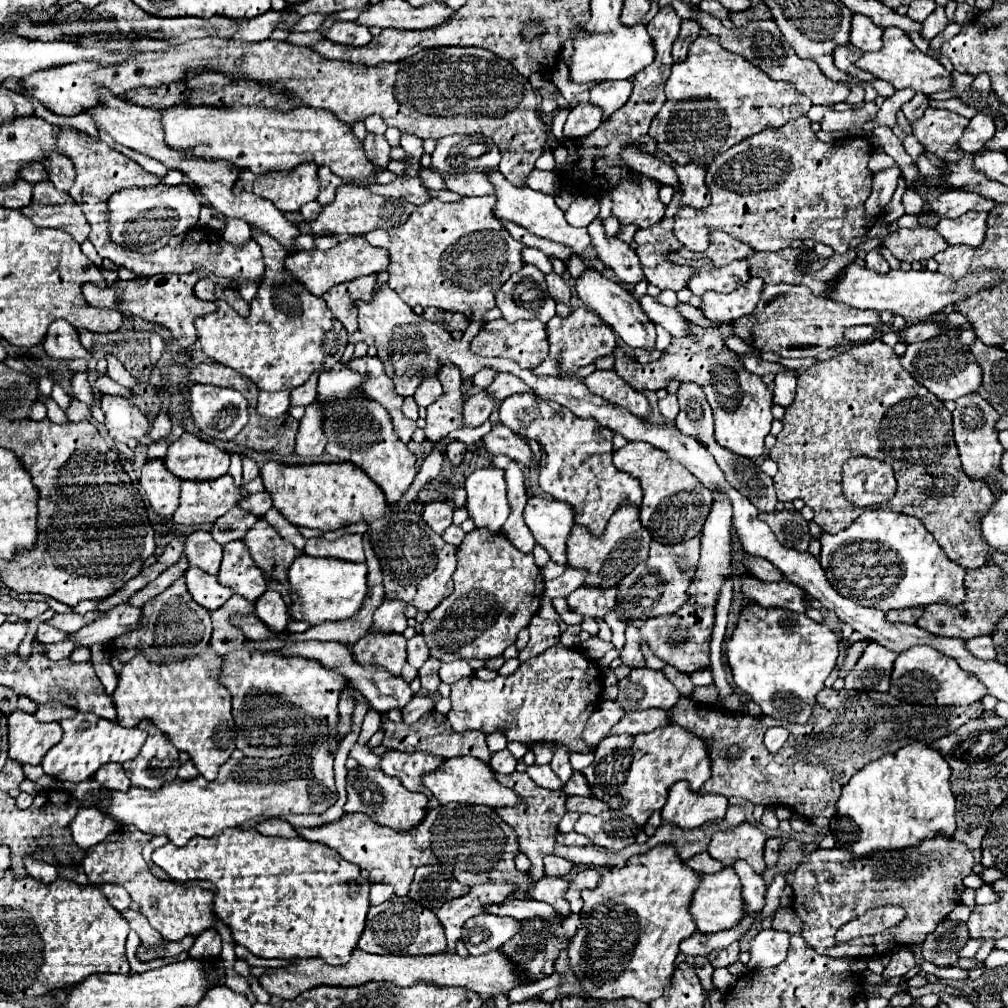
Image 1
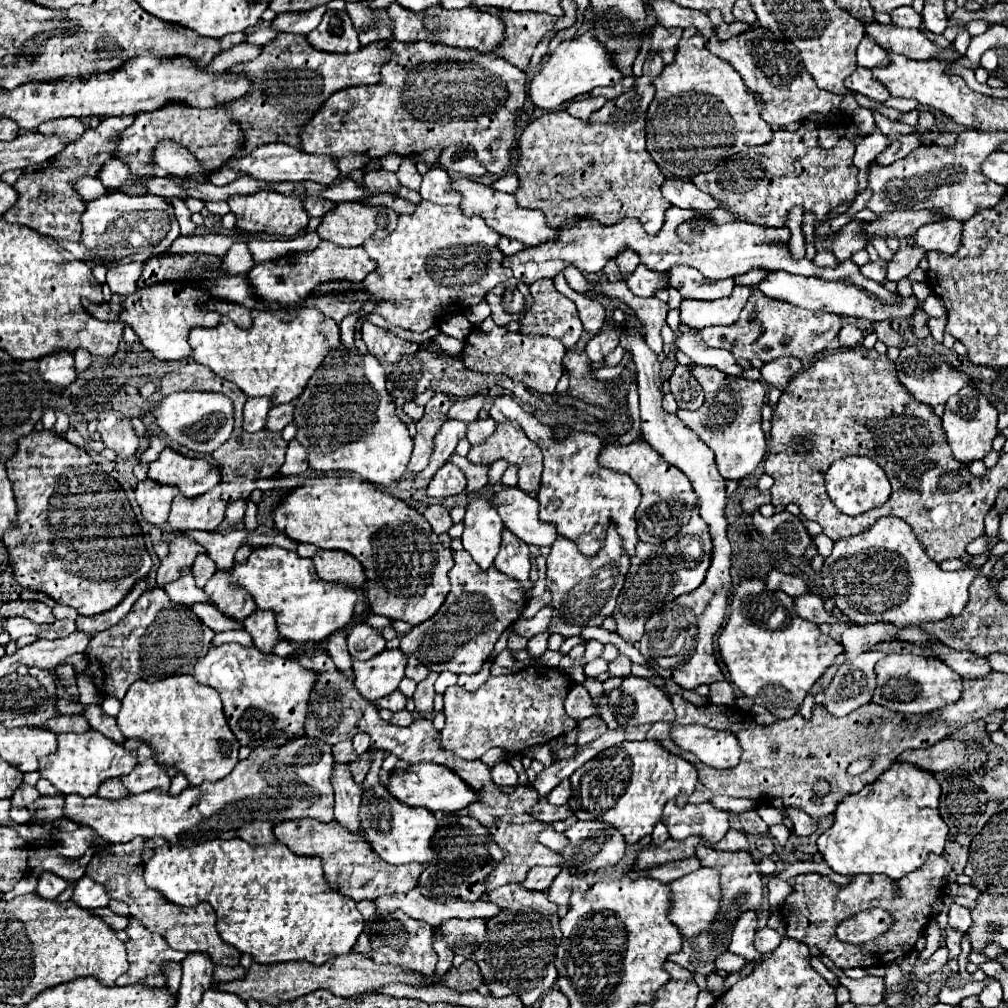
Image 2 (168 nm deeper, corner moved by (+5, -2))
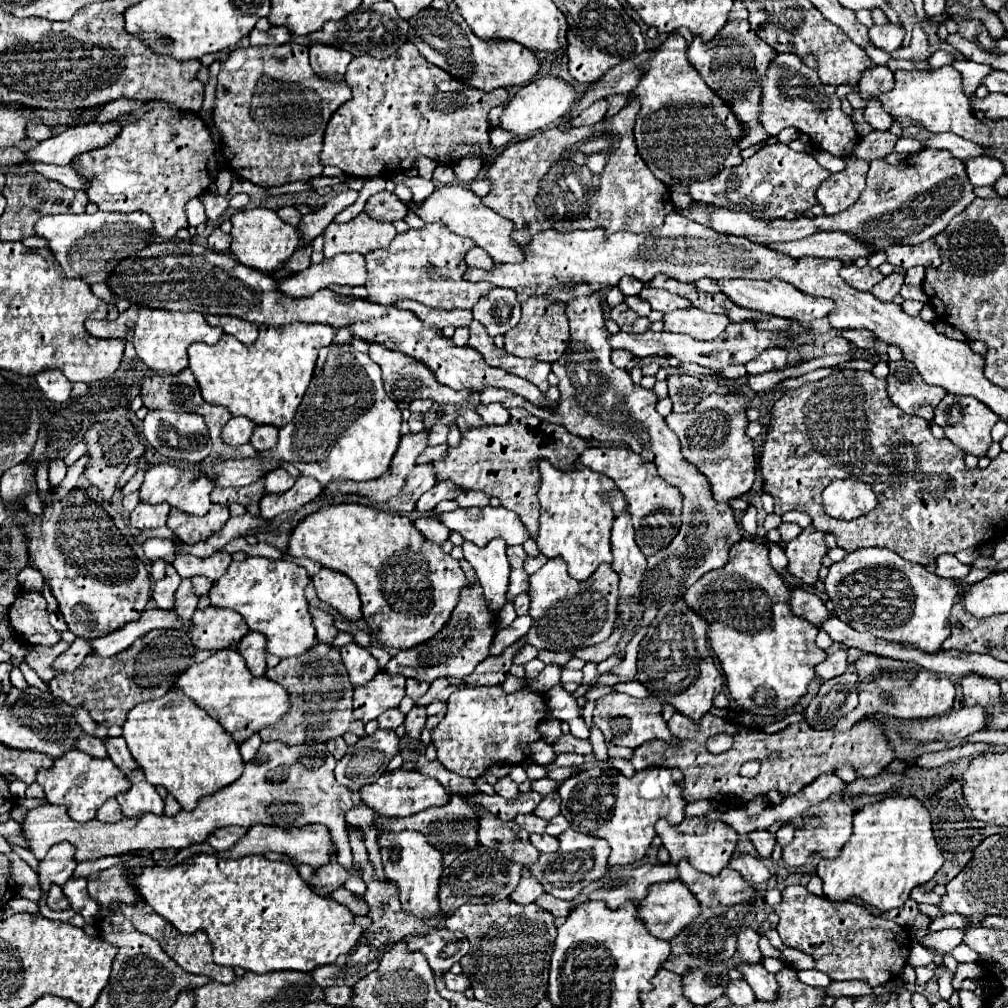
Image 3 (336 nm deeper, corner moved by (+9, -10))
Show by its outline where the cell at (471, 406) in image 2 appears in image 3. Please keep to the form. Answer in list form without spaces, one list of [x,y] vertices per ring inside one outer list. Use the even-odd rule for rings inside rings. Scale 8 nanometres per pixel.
[[[436,424],[436,426],[432,426],[432,428],[430,428],[430,436],[428,436],[428,444],[430,444],[430,446],[444,444],[448,432],[450,432],[450,426],[448,426],[448,424]]]

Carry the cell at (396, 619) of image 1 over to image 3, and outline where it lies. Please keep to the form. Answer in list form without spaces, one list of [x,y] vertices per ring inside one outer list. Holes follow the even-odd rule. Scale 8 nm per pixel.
[[[356,642],[338,648],[338,652],[342,656],[342,662],[348,670],[350,682],[354,686],[364,686],[366,682],[370,682],[380,672],[378,660],[366,648],[362,648]]]

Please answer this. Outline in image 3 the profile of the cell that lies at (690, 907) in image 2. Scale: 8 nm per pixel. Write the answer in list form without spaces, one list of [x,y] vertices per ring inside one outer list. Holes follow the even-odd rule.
[[[680,880],[658,882],[650,886],[644,900],[638,902],[638,916],[646,928],[662,940],[672,940],[684,926],[700,914],[696,896]]]

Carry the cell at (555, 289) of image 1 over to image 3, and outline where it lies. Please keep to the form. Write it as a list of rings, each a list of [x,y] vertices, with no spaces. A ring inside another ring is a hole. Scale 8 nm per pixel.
[[[546,296],[528,298],[522,304],[520,322],[504,338],[506,338],[504,348],[514,356],[556,362],[556,358],[560,358],[560,354],[564,354],[564,350],[568,348],[568,338],[570,338],[568,318],[564,314],[564,302],[552,302]]]

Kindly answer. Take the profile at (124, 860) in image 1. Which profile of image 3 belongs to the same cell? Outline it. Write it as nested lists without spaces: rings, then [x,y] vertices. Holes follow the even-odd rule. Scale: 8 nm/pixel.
[[[144,900],[136,902],[136,904],[120,904],[120,910],[124,912],[124,916],[128,920],[132,920],[132,924],[136,926],[136,930],[148,934],[150,938],[158,940],[164,948],[164,952],[178,964],[182,966],[186,972],[190,974],[204,974],[216,982],[222,982],[222,984],[230,984],[234,980],[234,970],[232,968],[224,968],[224,966],[216,966],[214,960],[212,960],[212,946],[208,942],[208,936],[204,934],[204,930],[198,930],[196,934],[180,934],[168,920],[160,918]]]

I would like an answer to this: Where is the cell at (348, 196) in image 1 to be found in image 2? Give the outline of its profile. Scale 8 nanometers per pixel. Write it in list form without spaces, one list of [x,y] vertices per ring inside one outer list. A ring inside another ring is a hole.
[[[342,202],[334,212],[326,214],[316,232],[322,240],[330,240],[338,246],[362,246],[378,232],[378,218],[382,214],[388,216],[388,210],[370,208],[360,202]]]

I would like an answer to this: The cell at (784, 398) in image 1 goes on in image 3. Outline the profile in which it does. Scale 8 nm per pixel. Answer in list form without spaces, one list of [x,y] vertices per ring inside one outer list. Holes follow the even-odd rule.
[[[768,348],[764,354],[760,354],[756,360],[748,362],[746,370],[750,376],[758,376],[772,370],[782,370],[788,366],[788,352],[784,348]]]

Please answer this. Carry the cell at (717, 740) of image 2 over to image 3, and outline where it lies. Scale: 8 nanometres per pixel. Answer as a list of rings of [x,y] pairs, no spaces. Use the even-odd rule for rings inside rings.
[[[612,692],[598,700],[594,710],[594,724],[604,732],[608,742],[614,742],[616,746],[628,746],[636,748],[648,740],[660,738],[666,742],[672,742],[672,732],[668,730],[666,720],[662,718],[662,704],[654,698],[632,698],[622,692]]]

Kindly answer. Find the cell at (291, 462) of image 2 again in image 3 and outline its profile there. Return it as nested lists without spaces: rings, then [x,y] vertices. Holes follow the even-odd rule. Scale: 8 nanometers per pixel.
[[[276,468],[276,470],[270,470],[266,474],[266,492],[272,492],[272,494],[282,494],[286,490],[290,490],[294,486],[296,478],[290,476],[284,468]]]

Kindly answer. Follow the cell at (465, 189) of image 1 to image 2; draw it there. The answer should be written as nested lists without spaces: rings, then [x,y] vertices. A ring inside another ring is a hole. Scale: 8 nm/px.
[[[430,168],[426,174],[422,174],[420,194],[424,200],[436,202],[436,204],[456,204],[456,206],[460,204],[460,194],[452,190],[450,178],[442,168]]]

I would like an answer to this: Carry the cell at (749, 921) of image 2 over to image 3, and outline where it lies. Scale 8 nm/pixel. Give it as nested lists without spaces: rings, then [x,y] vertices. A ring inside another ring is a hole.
[[[740,962],[740,966],[736,966],[736,970],[752,986],[752,990],[754,990],[754,994],[756,994],[758,1000],[768,1000],[770,1002],[770,1000],[776,998],[776,992],[778,992],[776,978],[760,962],[758,964]]]

